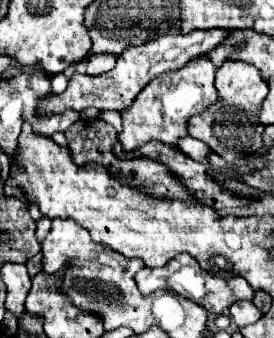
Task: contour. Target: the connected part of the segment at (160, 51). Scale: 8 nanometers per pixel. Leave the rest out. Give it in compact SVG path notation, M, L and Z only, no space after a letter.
M210 29L210 31L192 31L188 35L162 35L158 39L152 39L140 47L128 47L116 61L116 67L104 75L82 75L82 73L74 73L70 77L70 83L66 87L64 93L56 95L48 95L42 97L38 101L36 107L36 115L54 115L54 113L62 113L66 109L72 111L84 111L88 107L96 107L100 111L124 111L126 107L130 107L130 103L134 103L136 95L158 75L166 73L166 71L178 71L182 69L188 61L192 61L198 55L206 55L208 51L212 51L222 39L226 37L226 31L222 29Z

